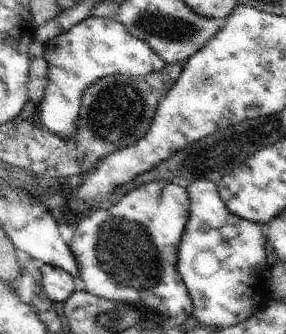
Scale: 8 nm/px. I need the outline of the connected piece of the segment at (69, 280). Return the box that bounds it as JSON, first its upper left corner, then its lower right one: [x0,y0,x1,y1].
[39,264,76,303]

